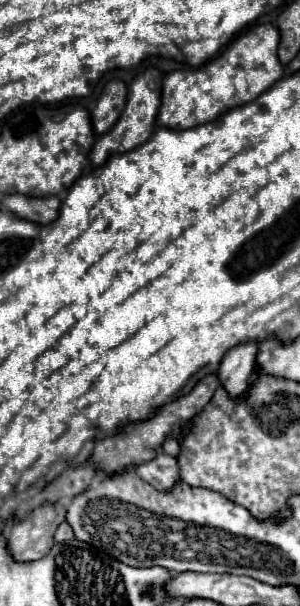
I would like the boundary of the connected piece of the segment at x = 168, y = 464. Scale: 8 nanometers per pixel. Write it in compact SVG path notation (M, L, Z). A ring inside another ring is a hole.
M162 451L156 455L156 459L138 465L134 471L158 491L170 491L176 483L180 483L178 461Z

